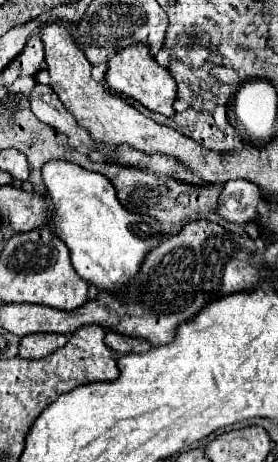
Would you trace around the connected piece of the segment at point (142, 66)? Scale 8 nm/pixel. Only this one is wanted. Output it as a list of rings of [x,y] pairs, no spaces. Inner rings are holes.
[[[132,45],[132,49],[124,49],[124,51],[116,53],[116,57],[112,57],[108,61],[108,71],[106,71],[104,79],[112,91],[136,99],[146,109],[150,109],[154,113],[162,113],[166,117],[174,115],[172,105],[176,101],[176,81],[172,79],[168,69],[160,67],[154,61],[154,57],[148,53],[148,49],[144,49],[144,45]]]

